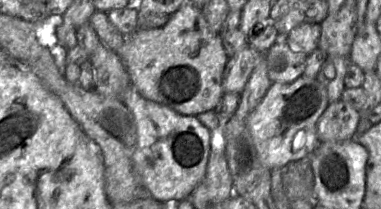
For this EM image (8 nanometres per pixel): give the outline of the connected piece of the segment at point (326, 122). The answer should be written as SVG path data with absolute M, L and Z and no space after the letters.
M343 99L332 102L317 123L319 141L352 139L360 122L359 111Z

